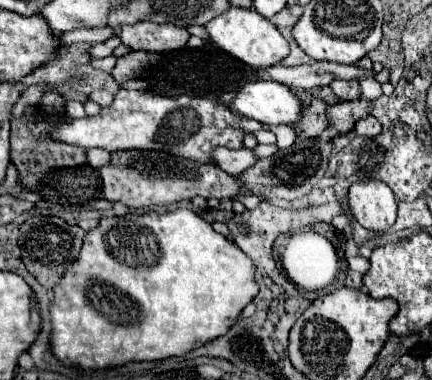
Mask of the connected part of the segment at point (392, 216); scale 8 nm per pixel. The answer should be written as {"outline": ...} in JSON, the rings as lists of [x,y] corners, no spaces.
{"outline":[[[380,180],[356,182],[348,190],[352,216],[368,230],[386,232],[396,220],[396,198]]]}

